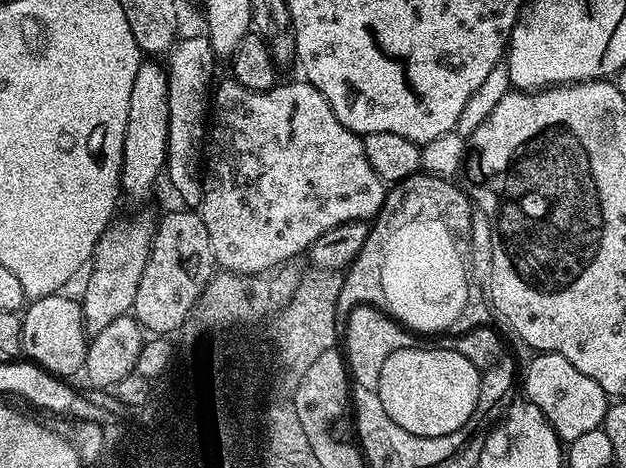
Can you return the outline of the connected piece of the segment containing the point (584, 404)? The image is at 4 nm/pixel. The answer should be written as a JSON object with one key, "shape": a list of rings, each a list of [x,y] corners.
{"shape":[[[538,353],[526,365],[526,381],[530,404],[534,405],[546,418],[563,442],[569,443],[580,439],[588,431],[602,427],[602,420],[608,408],[608,394],[584,371],[576,371],[564,355],[555,353]]]}

